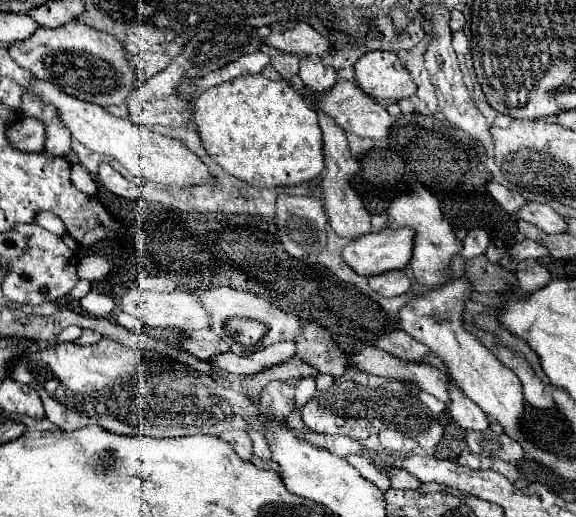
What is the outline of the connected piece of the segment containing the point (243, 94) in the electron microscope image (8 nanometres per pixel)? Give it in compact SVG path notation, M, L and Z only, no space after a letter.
M262 73L236 77L230 83L206 89L194 101L194 123L202 137L208 155L224 167L230 175L246 181L254 187L286 187L300 185L316 179L324 169L322 131L318 127L318 115L310 107L304 95L292 89L284 79L268 79Z

